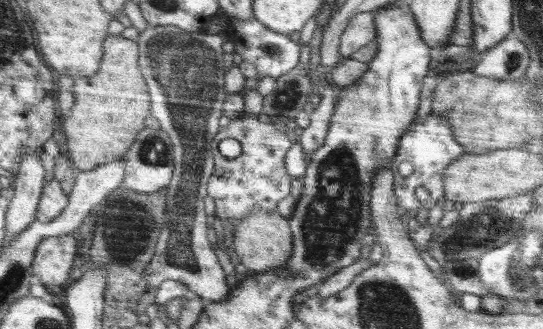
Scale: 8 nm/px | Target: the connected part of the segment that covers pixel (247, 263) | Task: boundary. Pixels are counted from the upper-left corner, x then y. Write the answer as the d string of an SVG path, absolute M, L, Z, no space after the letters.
M254 212L247 215L235 228L233 246L239 255L240 263L248 269L249 273L264 271L265 269L278 269L290 259L294 251L294 238L291 235L290 221L274 212Z

